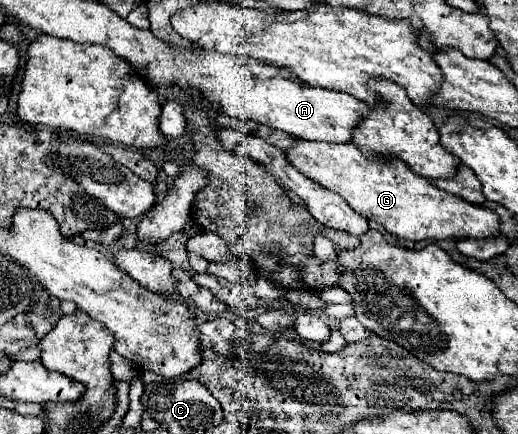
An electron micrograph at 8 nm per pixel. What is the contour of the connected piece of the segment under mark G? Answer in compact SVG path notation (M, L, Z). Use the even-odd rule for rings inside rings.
M295 138L295 146L287 150L287 160L323 188L343 196L355 212L383 224L389 234L399 238L411 242L437 242L445 238L493 238L501 234L501 218L495 210L471 204L435 188L427 178L415 174L401 160L379 156L367 158L355 148L355 144L327 144Z

